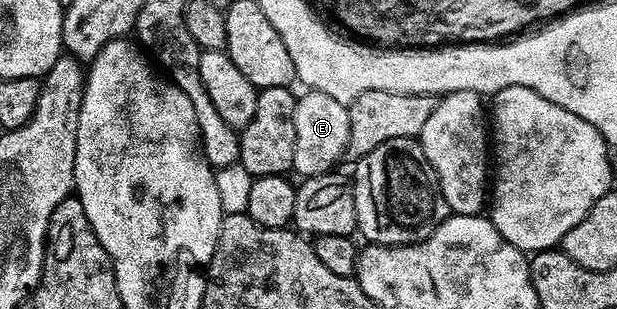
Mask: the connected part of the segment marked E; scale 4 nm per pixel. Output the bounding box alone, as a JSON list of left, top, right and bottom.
[293,89,349,178]

